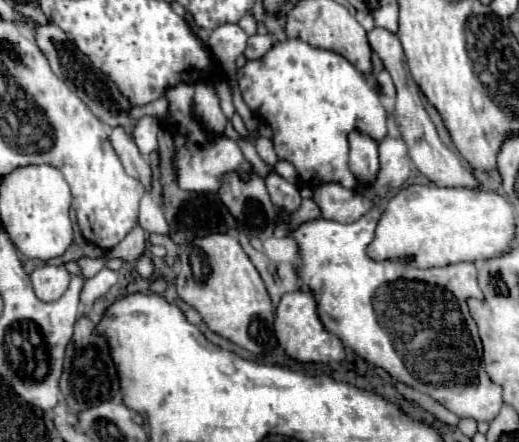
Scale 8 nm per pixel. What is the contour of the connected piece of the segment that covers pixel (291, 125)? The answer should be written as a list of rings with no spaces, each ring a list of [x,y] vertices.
[[[284,40],[276,42],[266,56],[258,60],[248,60],[236,74],[238,78],[238,88],[248,104],[248,108],[256,114],[260,114],[272,128],[274,132],[274,150],[280,160],[288,160],[294,164],[294,168],[300,174],[300,180],[308,186],[314,188],[324,182],[340,182],[346,188],[354,189],[357,192],[364,190],[361,184],[350,172],[348,166],[348,134],[354,128],[360,128],[366,132],[370,138],[384,138],[386,136],[386,126],[388,126],[388,114],[380,102],[378,92],[366,82],[366,78],[340,54],[322,50],[322,48],[312,48],[302,40]]]

